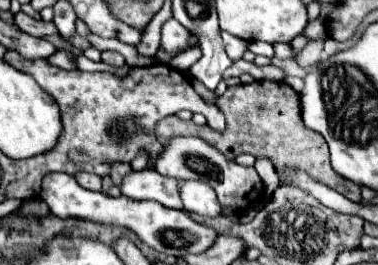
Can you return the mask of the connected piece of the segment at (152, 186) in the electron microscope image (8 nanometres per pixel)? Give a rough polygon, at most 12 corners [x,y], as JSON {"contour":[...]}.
{"contour":[[153,169],[129,171],[121,195],[183,209],[179,181]]}

